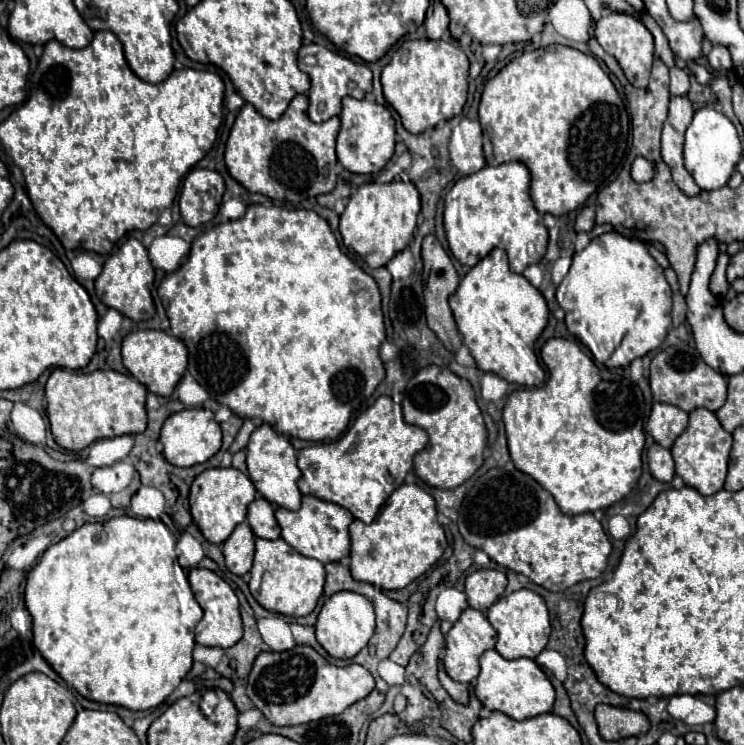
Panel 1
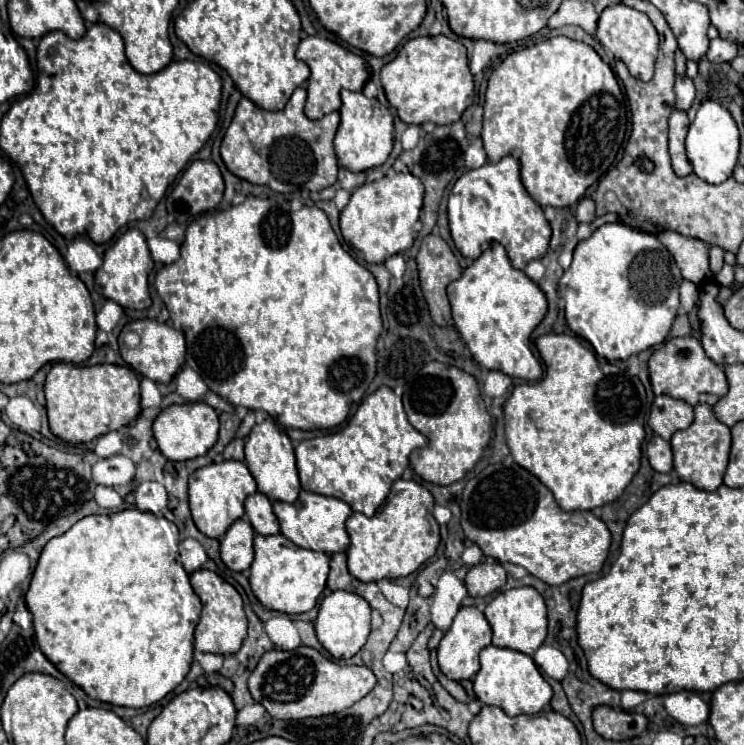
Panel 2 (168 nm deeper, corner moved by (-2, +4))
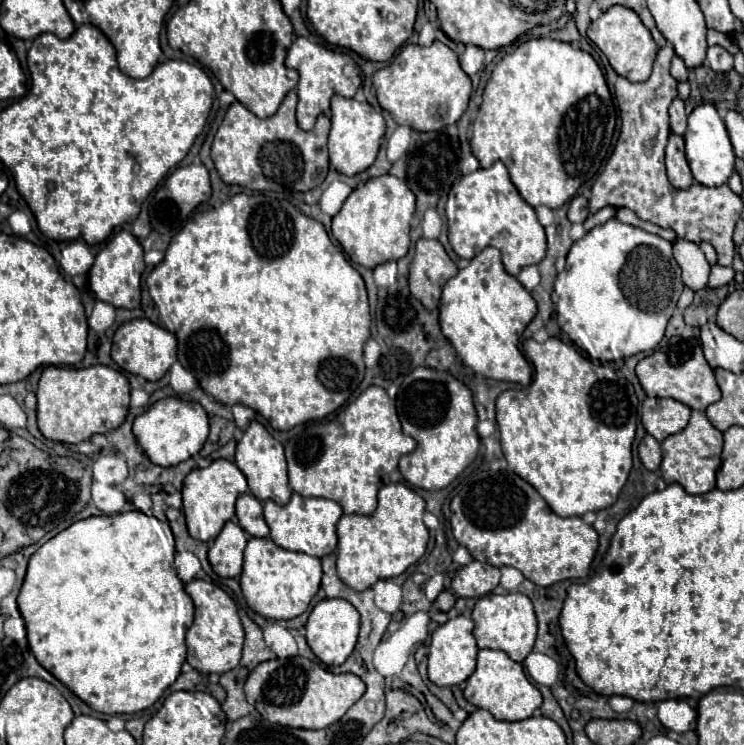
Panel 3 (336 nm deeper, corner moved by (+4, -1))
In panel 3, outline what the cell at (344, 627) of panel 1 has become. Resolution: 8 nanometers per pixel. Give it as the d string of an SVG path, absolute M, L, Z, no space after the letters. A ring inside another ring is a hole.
M323 599L319 601L309 619L307 619L307 643L311 647L311 651L317 655L319 661L323 661L325 665L341 665L355 649L357 643L357 635L359 635L359 611L355 611L355 607L345 601L345 599Z

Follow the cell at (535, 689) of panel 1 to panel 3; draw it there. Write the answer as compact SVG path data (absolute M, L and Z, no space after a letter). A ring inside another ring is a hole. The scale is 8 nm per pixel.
M481 649L477 655L477 669L467 679L463 695L469 703L479 709L487 709L499 721L521 721L531 717L543 703L543 697L535 685L525 675L521 663L513 661L505 651Z

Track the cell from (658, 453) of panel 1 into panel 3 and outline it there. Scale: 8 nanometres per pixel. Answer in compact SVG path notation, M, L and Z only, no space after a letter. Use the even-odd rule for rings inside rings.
M645 435L643 441L639 443L639 457L643 461L643 465L649 469L649 471L657 471L659 465L661 465L661 445L655 437L651 435Z

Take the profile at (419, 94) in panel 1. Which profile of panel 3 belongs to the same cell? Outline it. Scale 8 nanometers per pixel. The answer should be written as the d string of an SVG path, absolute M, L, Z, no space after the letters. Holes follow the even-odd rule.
M441 41L429 47L405 45L387 67L373 75L373 87L379 105L389 111L399 125L415 131L435 131L441 125L455 125L465 113L471 95L471 81L461 69L457 53Z

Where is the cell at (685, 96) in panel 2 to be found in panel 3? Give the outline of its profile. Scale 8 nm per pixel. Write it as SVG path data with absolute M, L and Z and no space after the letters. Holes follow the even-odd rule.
M677 97L671 103L669 117L671 117L671 131L677 135L683 135L687 129L687 113L685 113L685 101L681 97Z

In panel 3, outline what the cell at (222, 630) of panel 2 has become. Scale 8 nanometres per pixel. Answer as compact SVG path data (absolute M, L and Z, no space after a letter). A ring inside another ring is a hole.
M193 579L185 591L195 603L195 621L187 631L187 663L199 673L225 673L239 665L243 649L243 625L233 599L217 585Z

